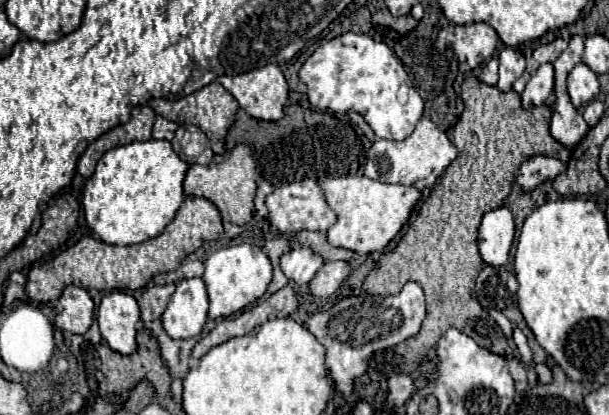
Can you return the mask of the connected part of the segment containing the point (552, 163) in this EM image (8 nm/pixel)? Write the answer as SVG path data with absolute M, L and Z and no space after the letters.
M535 155L531 159L527 159L521 167L519 167L519 175L517 175L517 183L523 191L533 191L535 187L539 187L545 181L555 179L559 173L565 171L565 163L561 163L559 159L553 157L545 157L545 155Z

